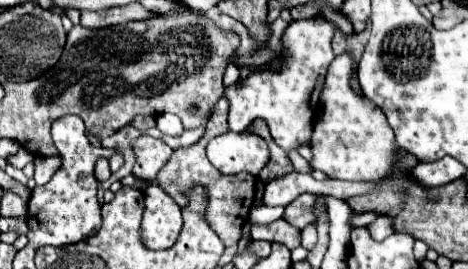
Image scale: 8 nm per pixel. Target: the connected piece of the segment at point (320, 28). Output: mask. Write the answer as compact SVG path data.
M314 17L314 19L302 19L302 21L292 21L286 31L282 33L280 39L280 51L276 55L276 61L280 65L280 69L258 69L256 73L248 73L248 77L244 81L236 81L232 85L228 85L224 89L224 97L230 103L228 109L228 125L230 131L244 131L254 119L264 119L270 125L270 133L274 137L274 141L286 151L300 151L302 147L310 147L312 143L312 125L316 119L316 105L320 101L320 93L324 87L324 77L328 71L328 65L334 59L332 53L332 35L334 29L330 25L330 21Z

